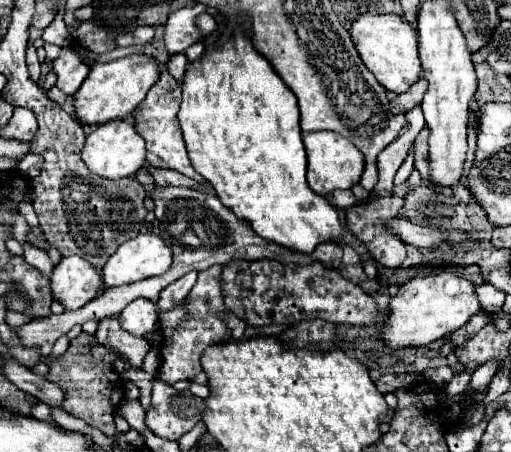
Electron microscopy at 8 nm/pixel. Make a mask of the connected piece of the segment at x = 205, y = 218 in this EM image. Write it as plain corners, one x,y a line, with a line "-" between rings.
185,187
159,189
155,193
155,217
159,219
159,231
161,231
159,237
163,237
167,247
173,251
173,265
163,275
143,279
143,281
137,281
133,285
107,289
101,297
95,297
83,309
65,311
61,315
51,315
47,319
25,323
17,329
21,343
25,343
25,347
37,347
41,357
47,357
53,349
53,343
61,335
65,335
73,325
83,325
89,319
101,321
105,317
119,315
137,297
145,297
145,299
157,303
159,293
167,285
171,285
175,279
181,279
183,275
187,275
187,271
205,271
213,265
225,265
231,259
251,259
251,261
253,259
275,259
279,263
297,263
297,265
307,265
309,261
319,261
329,269
339,269
341,257
343,257
343,247
335,241
319,243
315,247
315,251
309,255
299,253
299,251
291,251
291,249
285,249
281,245
273,243
273,241
267,241
267,239
259,237
245,219
237,217
229,207
225,207
217,195
195,191
195,189
185,189

